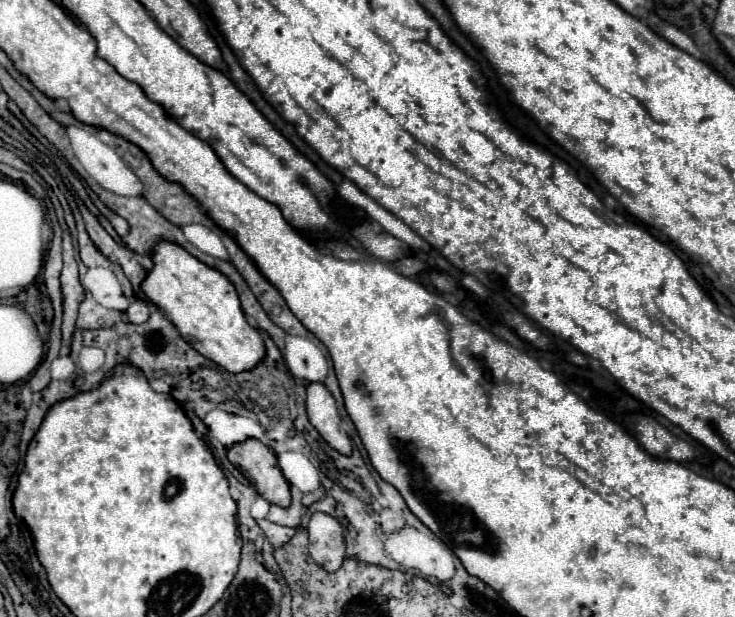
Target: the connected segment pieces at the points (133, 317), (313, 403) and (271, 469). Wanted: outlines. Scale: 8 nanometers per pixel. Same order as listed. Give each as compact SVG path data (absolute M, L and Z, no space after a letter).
M141 299L133 301L129 305L129 309L125 311L125 315L127 315L127 319L131 323L145 323L149 319L149 313L151 313L151 307L145 301L141 301Z
M325 385L307 387L307 415L319 435L341 455L351 455L351 439L341 429L341 417L333 395Z
M245 439L231 445L227 451L227 459L241 469L241 473L249 479L257 493L269 503L279 507L291 505L289 483L285 481L277 465L277 455L269 451L261 441Z

